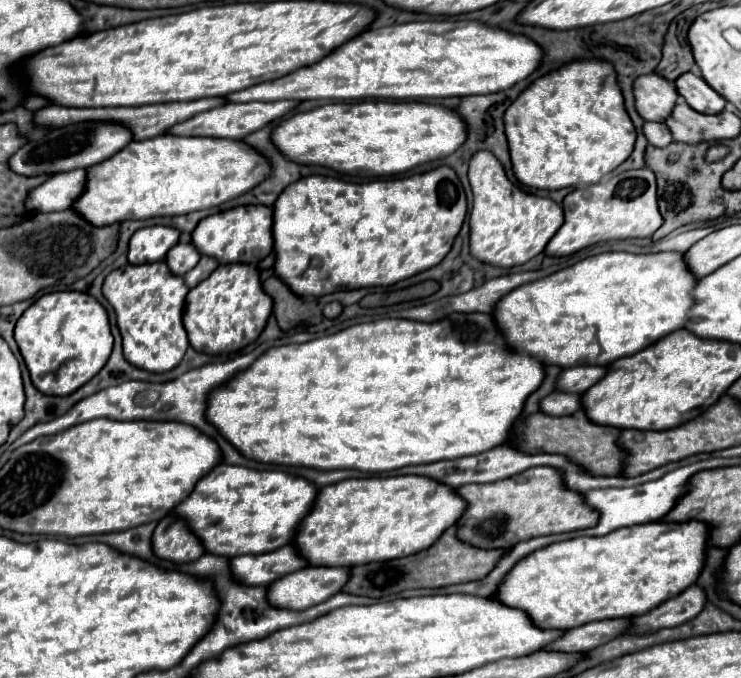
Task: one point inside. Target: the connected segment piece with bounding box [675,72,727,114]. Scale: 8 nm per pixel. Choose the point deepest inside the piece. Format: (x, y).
(698, 94)

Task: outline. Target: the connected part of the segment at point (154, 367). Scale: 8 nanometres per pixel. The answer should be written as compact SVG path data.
M163 260L139 266L125 264L107 274L103 294L117 312L117 326L123 336L123 354L133 366L149 372L167 372L181 362L189 348L187 332L181 322L189 290L191 288L185 286L183 276L171 274Z

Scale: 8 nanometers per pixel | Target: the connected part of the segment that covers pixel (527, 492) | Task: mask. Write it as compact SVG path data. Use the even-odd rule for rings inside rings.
M537 466L517 476L493 482L493 484L469 484L455 488L455 494L467 502L463 516L457 520L457 538L469 546L483 550L511 548L515 542L523 542L537 536L575 532L597 524L599 514L585 506L583 496L565 490L561 472Z

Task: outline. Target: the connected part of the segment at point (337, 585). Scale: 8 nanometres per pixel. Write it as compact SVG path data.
M307 566L269 584L269 602L289 610L307 610L337 594L349 578L347 568Z

